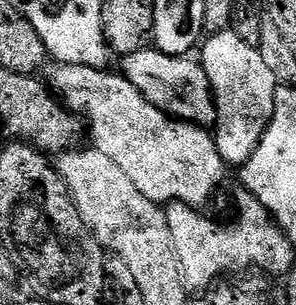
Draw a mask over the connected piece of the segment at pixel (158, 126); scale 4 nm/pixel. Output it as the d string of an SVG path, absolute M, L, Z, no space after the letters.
M54 63L49 66L48 85L55 97L72 113L83 118L88 126L88 137L92 140L93 148L98 149L128 179L132 179L140 191L140 195L148 195L148 199L159 203L183 201L186 205L202 207L202 204L213 195L222 181L222 169L224 162L218 144L214 141L214 133L209 128L195 125L192 122L178 120L169 114L156 108L126 80L121 72L110 73L109 68L97 69L87 65L63 65Z

